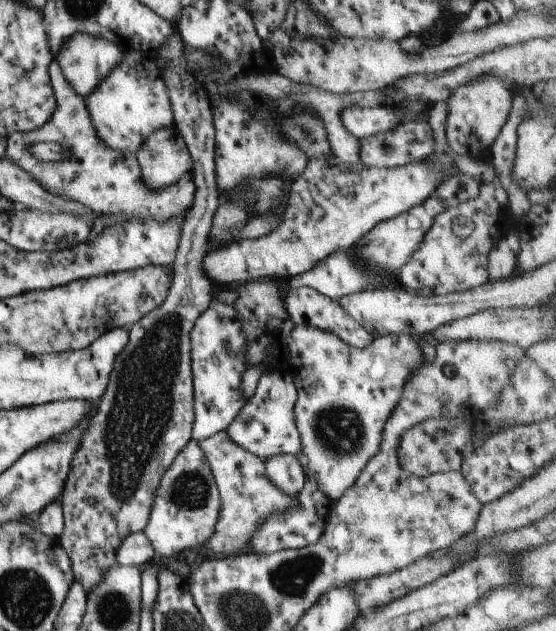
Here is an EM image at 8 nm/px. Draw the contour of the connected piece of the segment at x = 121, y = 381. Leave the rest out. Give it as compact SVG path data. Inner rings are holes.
M175 31L154 55L160 55L164 63L161 77L172 109L172 127L180 133L192 159L193 167L190 173L195 191L194 195L191 195L191 207L184 214L184 223L180 227L180 239L170 268L172 275L166 298L159 307L130 325L128 343L112 363L106 388L96 402L98 407L88 420L86 431L80 437L80 443L70 461L62 494L58 499L64 517L64 527L59 535L60 547L68 555L73 581L78 581L86 594L102 581L104 571L116 563L114 551L120 541L130 533L144 530L160 477L192 437L194 413L189 336L194 321L213 299L210 297L210 280L205 277L202 269L202 259L206 253L210 221L220 199L214 187L214 127L210 117L209 97L203 84L186 69L184 47L180 41Z

